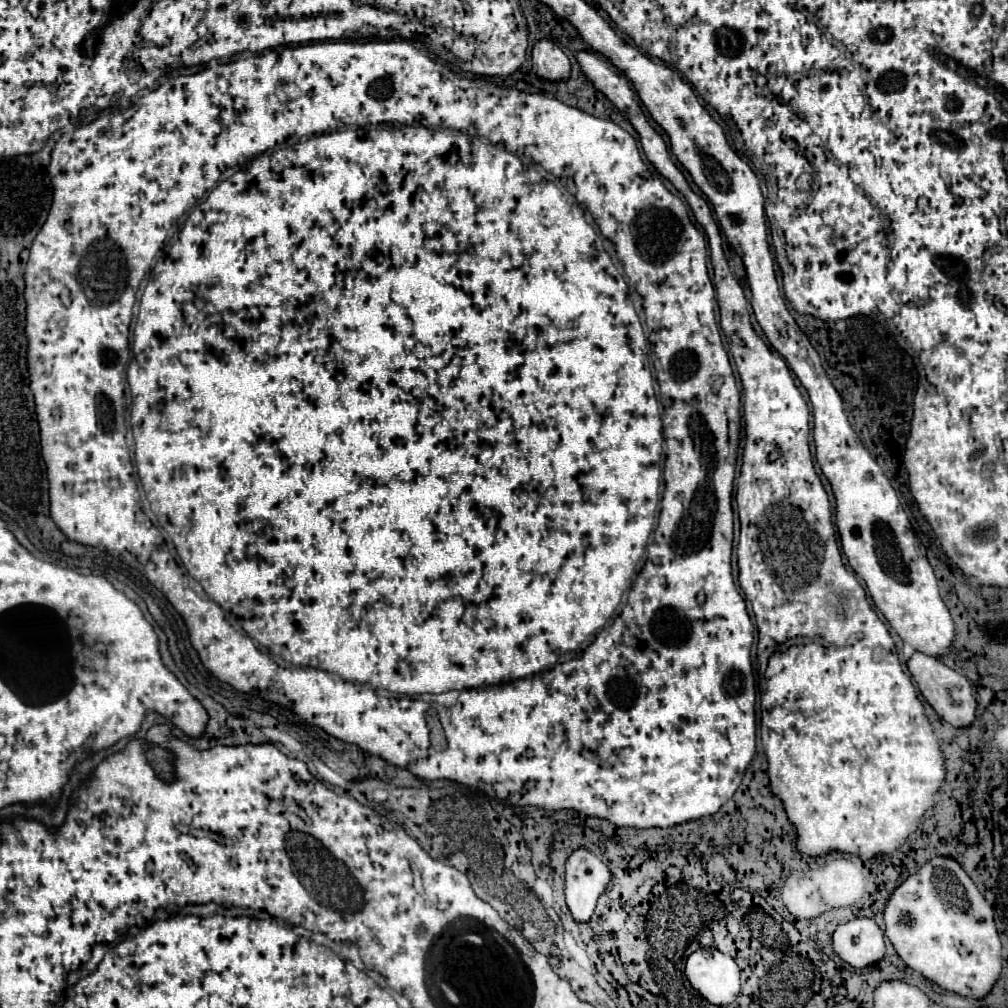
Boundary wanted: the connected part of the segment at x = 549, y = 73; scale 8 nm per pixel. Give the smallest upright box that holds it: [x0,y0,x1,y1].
[531,40,571,80]

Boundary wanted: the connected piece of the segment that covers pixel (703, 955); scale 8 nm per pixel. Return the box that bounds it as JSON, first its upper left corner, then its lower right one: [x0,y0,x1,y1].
[685,948,739,1006]

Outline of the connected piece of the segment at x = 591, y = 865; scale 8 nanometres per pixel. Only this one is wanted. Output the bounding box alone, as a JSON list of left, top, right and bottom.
[565,850,613,922]

